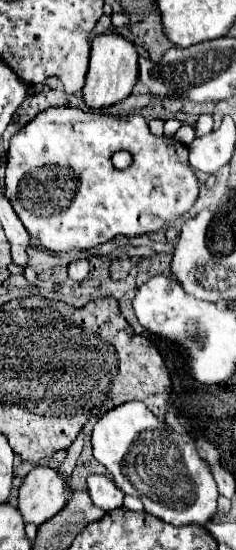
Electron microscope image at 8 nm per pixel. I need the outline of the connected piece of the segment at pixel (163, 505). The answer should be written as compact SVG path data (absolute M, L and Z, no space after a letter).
M123 403L101 419L91 433L93 457L113 475L125 495L139 497L145 511L171 525L205 525L217 513L217 485L209 463L197 455L195 441L163 425L143 403Z

